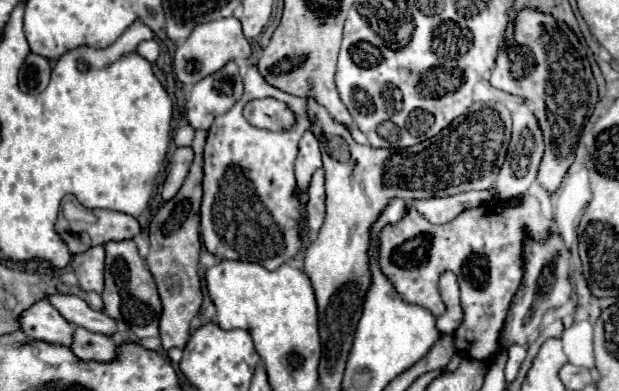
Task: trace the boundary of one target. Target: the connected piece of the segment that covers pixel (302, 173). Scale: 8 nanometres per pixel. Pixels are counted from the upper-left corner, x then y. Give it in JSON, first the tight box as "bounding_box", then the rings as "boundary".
{"bounding_box":[294,133,322,195],"boundary":[[[304,133],[298,145],[298,157],[294,161],[294,175],[296,175],[296,195],[300,195],[308,183],[312,173],[322,167],[320,161],[320,143],[312,133]]]}

